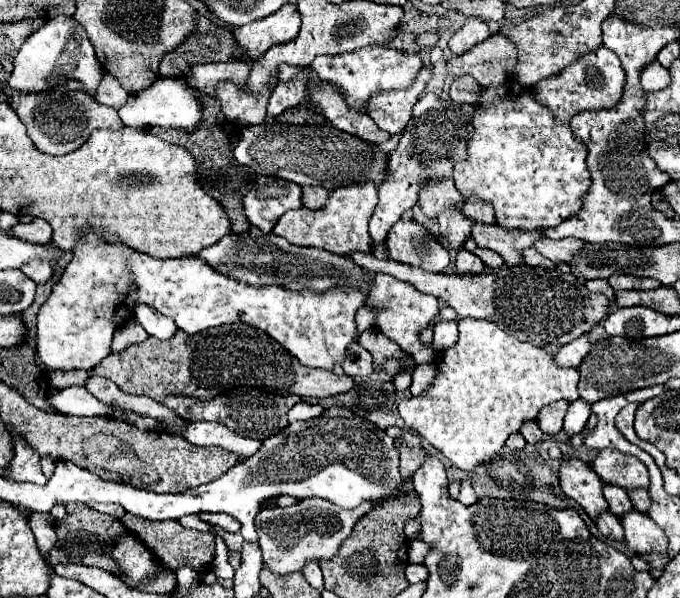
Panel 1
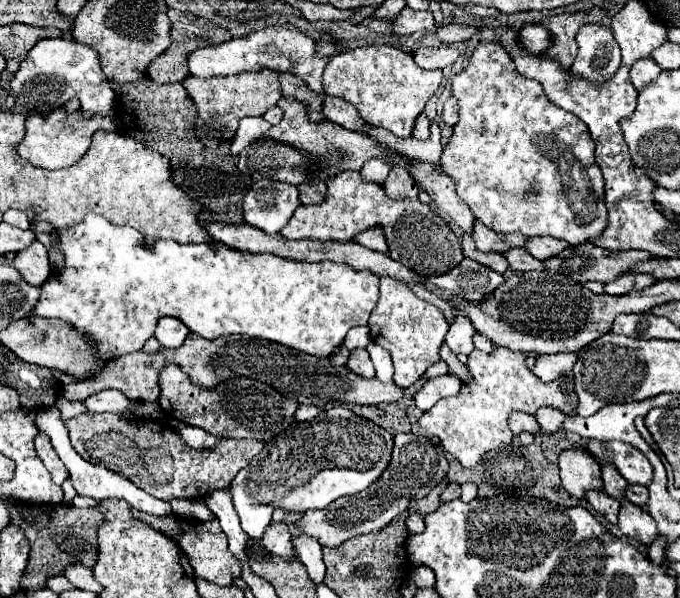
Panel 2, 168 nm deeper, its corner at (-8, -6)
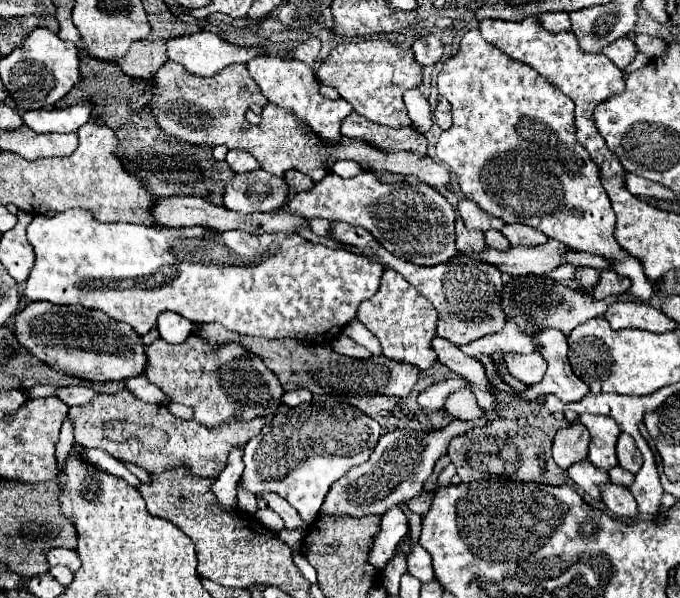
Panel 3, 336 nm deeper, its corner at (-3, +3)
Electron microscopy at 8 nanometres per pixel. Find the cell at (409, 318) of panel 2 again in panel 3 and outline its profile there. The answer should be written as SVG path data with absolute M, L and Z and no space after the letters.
M386 270L382 274L380 290L370 300L360 304L358 320L380 340L386 358L416 366L420 370L426 370L436 362L438 356L432 348L432 340L436 336L438 312L434 312L434 306L398 272Z

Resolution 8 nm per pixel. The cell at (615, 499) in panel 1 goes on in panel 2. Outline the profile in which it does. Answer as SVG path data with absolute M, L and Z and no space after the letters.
M601 463L601 471L603 471L603 491L611 497L621 497L623 489L627 487L627 481L621 477L621 473L609 463Z

